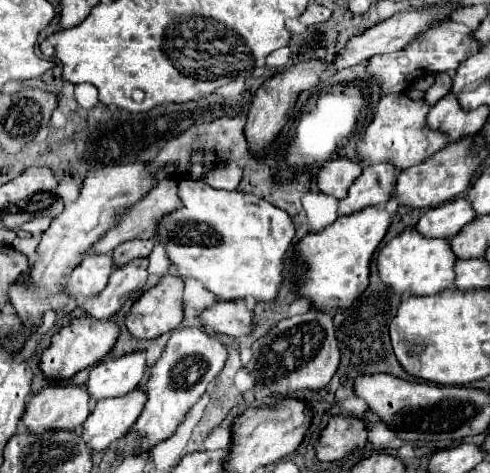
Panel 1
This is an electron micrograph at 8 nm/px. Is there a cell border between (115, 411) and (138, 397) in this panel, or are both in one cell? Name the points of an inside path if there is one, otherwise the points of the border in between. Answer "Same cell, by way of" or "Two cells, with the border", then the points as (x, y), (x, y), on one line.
Same cell, by way of (125, 399)

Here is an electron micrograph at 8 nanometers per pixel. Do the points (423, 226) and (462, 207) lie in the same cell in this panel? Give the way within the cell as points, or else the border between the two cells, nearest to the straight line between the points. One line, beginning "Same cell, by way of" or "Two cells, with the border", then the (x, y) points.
Same cell, by way of (427, 231), (447, 223)

